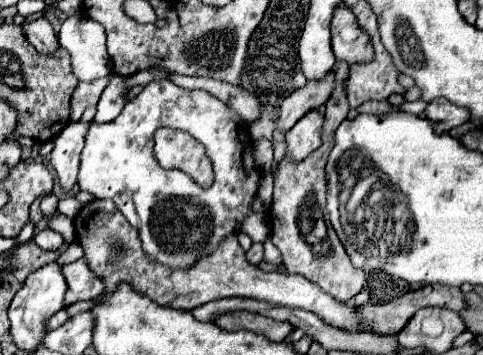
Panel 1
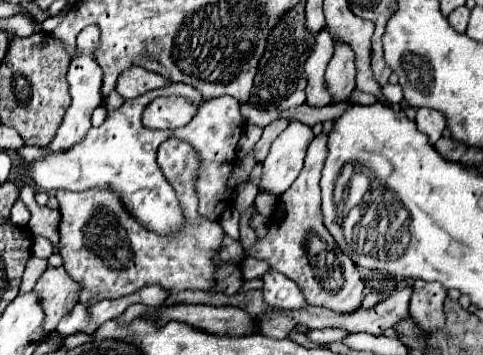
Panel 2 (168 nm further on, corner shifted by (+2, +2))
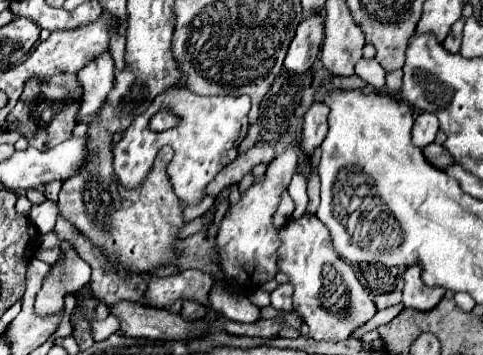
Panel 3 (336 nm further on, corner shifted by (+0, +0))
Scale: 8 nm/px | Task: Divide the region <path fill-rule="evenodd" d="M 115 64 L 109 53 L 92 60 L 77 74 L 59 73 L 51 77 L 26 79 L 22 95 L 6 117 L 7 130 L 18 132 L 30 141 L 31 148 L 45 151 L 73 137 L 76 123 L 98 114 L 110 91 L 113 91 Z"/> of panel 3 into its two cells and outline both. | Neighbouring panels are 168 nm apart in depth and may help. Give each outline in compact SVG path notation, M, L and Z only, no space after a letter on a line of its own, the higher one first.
M109 53L95 58L79 70L77 80L83 92L76 123L99 113L108 93L113 91L115 73L115 64Z
M59 73L51 77L26 79L22 95L6 117L7 130L21 134L30 141L31 148L40 151L51 150L73 137L82 92L77 74Z

